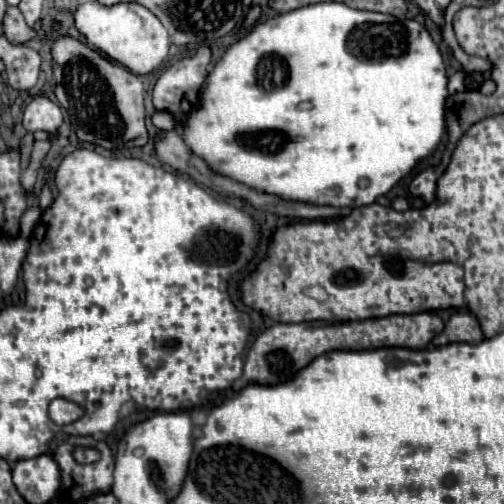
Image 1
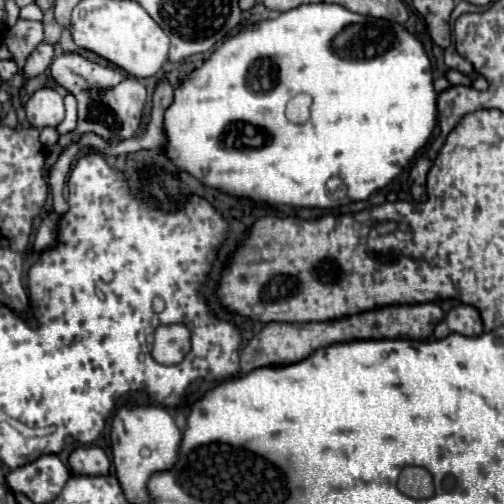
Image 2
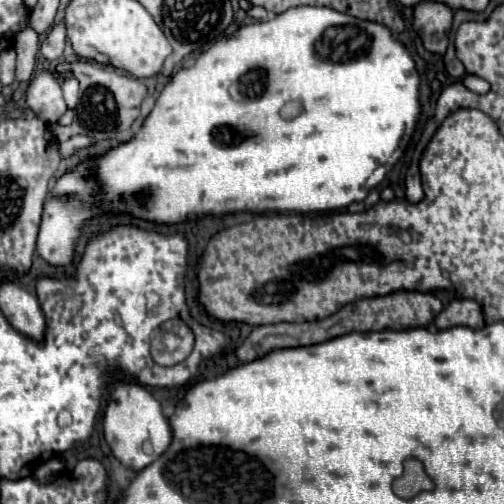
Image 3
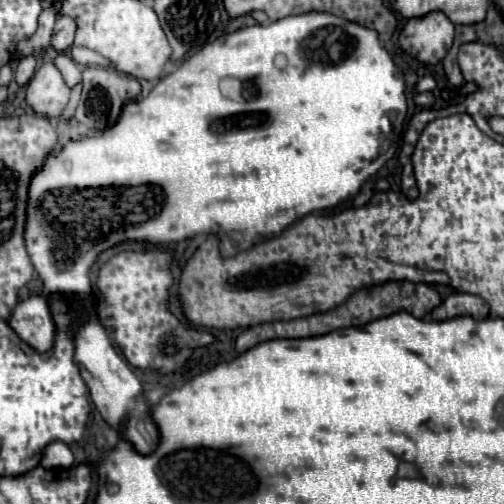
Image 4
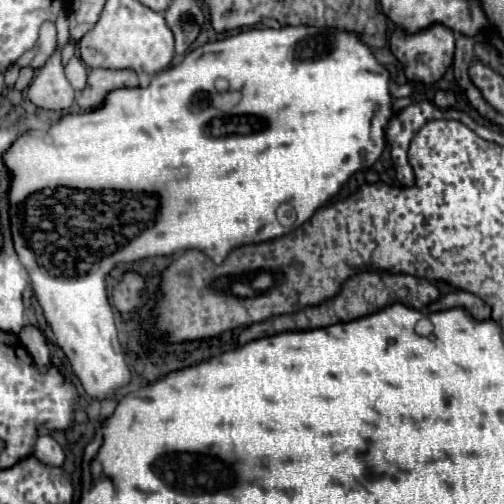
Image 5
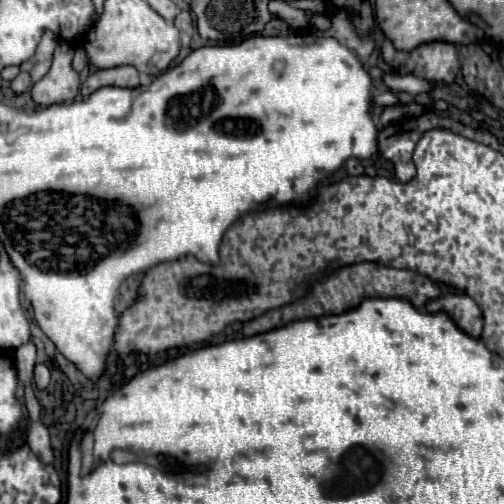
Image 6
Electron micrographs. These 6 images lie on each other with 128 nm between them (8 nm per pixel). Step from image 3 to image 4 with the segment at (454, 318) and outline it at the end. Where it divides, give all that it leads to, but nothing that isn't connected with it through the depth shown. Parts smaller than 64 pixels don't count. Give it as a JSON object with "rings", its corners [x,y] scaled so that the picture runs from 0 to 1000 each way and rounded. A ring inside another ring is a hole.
{"rings":[[[897,583],[877,607],[857,615],[857,635],[893,635],[909,627],[937,627],[944,635],[968,631],[968,603],[952,587],[937,583]]]}

